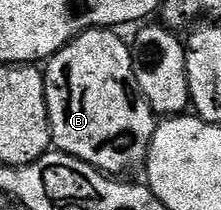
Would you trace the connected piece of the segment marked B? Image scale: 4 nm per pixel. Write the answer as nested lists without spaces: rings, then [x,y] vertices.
[[[86,29],[79,36],[67,44],[61,51],[57,51],[55,56],[46,62],[43,78],[45,79],[45,99],[47,100],[47,110],[49,111],[49,123],[51,124],[51,144],[60,153],[68,153],[85,163],[89,163],[95,169],[100,169],[102,173],[108,175],[127,175],[130,169],[135,169],[144,164],[147,159],[147,152],[151,146],[151,140],[155,134],[157,124],[157,114],[149,107],[145,95],[137,87],[137,75],[133,71],[133,59],[131,58],[130,44],[118,37],[118,32],[111,29]]]

